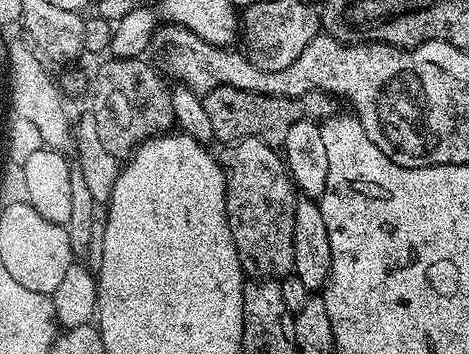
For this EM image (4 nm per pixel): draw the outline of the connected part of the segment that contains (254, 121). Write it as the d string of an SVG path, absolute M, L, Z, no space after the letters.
M219 87L207 92L203 96L203 100L206 114L210 117L213 136L217 140L221 139L221 144L224 145L235 143L237 139L261 139L266 145L280 149L284 146L290 125L294 125L303 119L315 119L317 121L331 119L338 111L337 100L331 95L325 95L322 91L312 91L309 95L301 95L298 99L279 99L273 95L259 95L256 91Z

